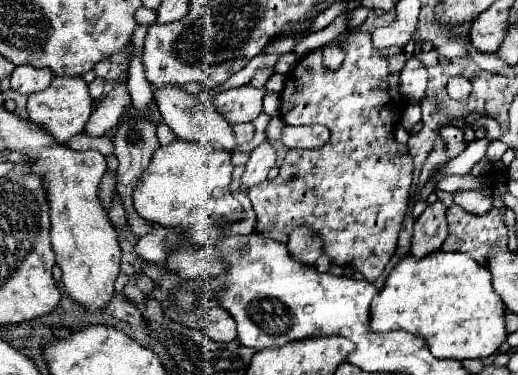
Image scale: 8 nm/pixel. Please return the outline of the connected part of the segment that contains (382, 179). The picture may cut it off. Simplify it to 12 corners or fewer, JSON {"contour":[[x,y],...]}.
{"contour":[[346,32],[336,72],[302,56],[280,118],[322,124],[250,190],[258,234],[312,226],[374,282],[412,156],[402,48]]}

